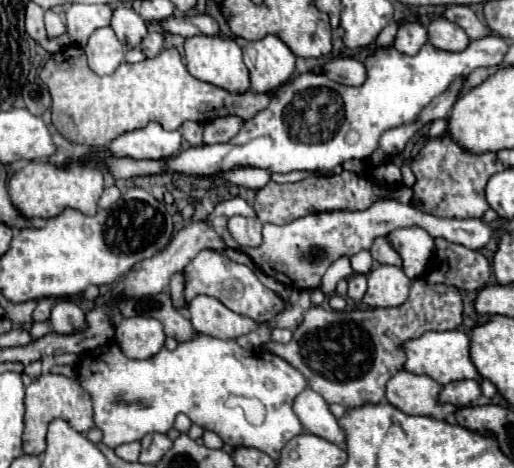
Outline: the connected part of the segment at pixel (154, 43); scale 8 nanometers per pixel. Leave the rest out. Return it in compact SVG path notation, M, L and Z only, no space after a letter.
M156 31L148 33L140 43L146 57L156 57L162 51L162 45L164 45L164 37L162 37L162 33L156 33Z

